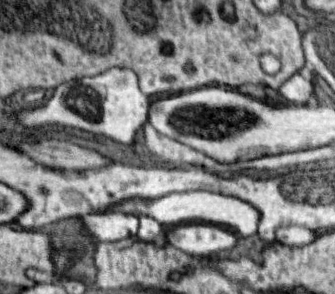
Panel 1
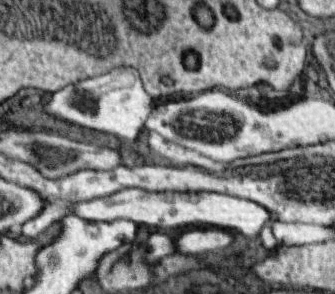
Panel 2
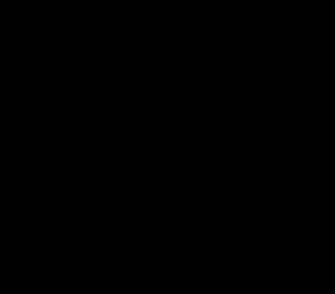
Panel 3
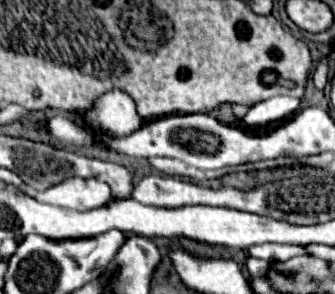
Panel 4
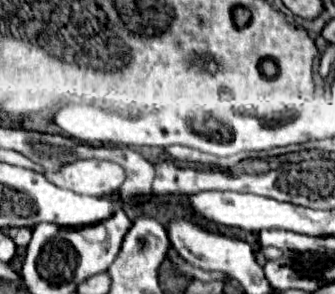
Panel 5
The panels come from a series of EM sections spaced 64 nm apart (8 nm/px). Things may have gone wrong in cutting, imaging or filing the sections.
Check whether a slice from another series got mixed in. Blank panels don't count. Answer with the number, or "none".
none

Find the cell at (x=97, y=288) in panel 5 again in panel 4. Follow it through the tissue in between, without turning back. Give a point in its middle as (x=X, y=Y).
(x=87, y=293)

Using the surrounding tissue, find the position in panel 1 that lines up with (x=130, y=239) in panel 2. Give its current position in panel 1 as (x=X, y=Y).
(x=131, y=235)

